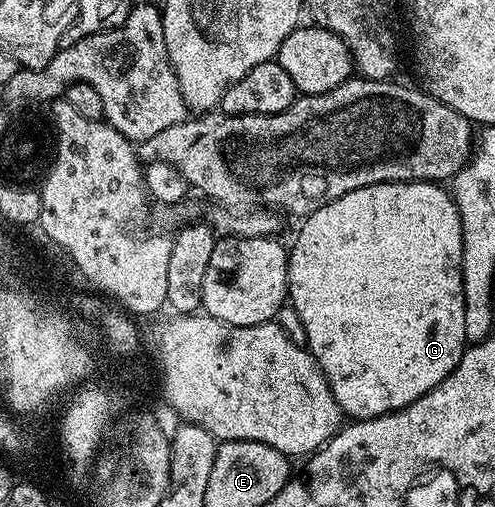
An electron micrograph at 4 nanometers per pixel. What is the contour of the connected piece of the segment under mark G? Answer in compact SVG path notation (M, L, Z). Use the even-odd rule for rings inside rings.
M386 181L376 185L357 187L341 199L325 203L317 211L302 218L295 246L290 246L287 259L287 295L289 303L301 319L307 336L306 348L309 350L319 369L325 375L333 391L333 399L343 408L344 414L351 419L380 417L395 413L409 403L421 399L421 395L437 387L457 367L463 357L463 350L469 342L465 335L465 287L463 286L463 228L461 215L455 205L454 196L447 193L442 184L433 181Z

